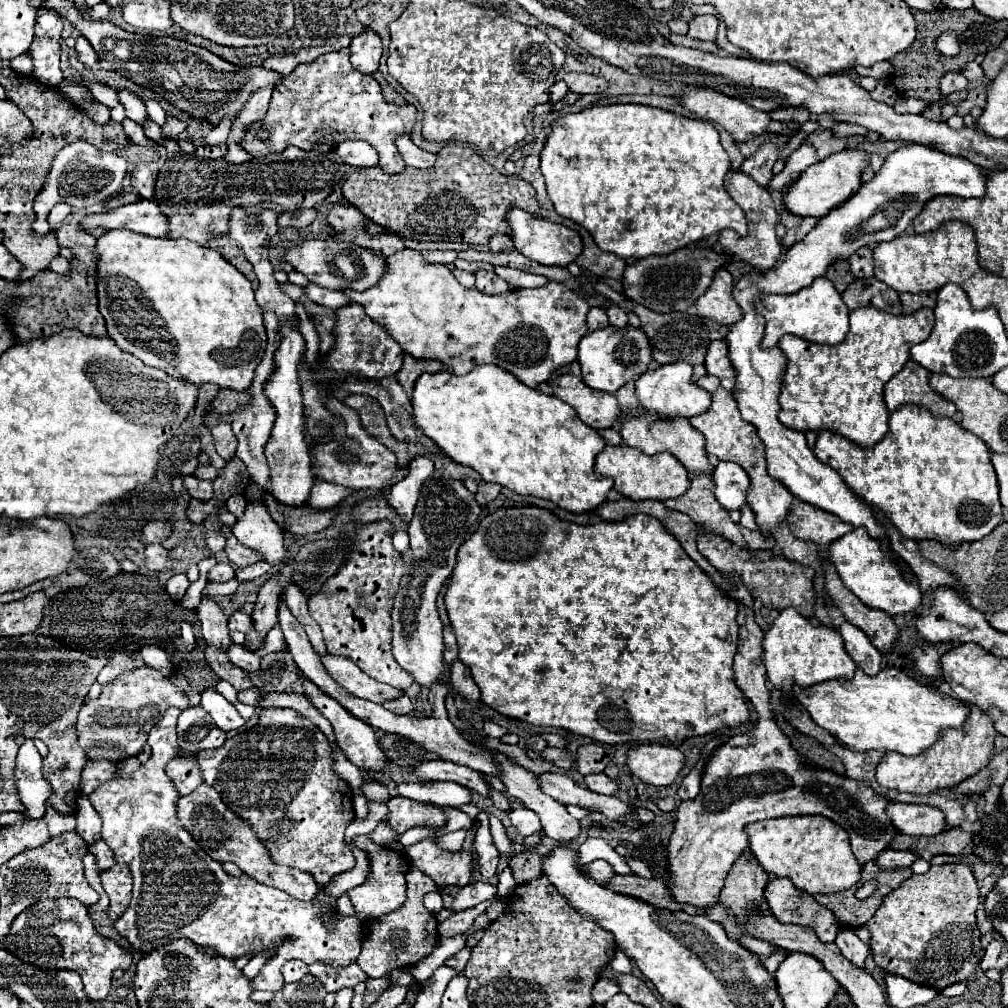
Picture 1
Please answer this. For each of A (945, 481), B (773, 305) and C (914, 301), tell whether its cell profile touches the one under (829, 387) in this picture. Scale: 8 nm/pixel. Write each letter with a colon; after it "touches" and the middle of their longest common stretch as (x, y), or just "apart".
A: touches (857, 443)
B: touches (813, 341)
C: touches (914, 311)

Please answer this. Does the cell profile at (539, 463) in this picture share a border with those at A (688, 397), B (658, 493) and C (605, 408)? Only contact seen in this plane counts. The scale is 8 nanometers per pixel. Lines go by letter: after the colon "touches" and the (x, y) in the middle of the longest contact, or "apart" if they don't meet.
A: apart
B: touches (595, 471)
C: touches (575, 412)

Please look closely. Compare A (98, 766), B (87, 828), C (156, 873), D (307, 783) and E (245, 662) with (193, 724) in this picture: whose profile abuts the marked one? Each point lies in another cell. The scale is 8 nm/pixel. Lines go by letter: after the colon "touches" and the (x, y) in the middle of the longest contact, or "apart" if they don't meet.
A: apart
B: apart
C: touches (176, 730)
D: touches (210, 748)
E: apart

